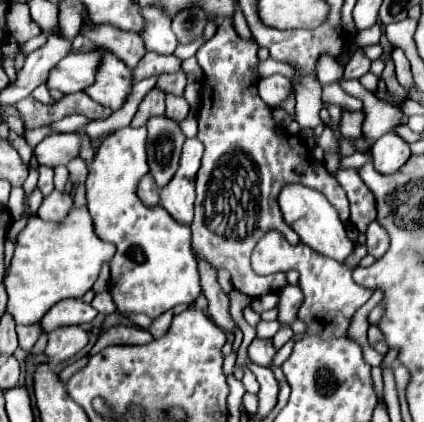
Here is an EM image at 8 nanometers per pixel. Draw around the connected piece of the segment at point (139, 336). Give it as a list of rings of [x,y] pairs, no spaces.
[[[120,324],[120,326],[114,326],[114,328],[102,332],[90,354],[96,354],[110,344],[148,344],[150,340],[154,340],[154,336],[148,330]]]

